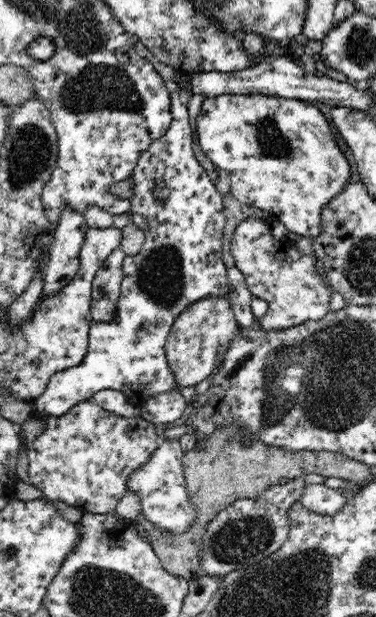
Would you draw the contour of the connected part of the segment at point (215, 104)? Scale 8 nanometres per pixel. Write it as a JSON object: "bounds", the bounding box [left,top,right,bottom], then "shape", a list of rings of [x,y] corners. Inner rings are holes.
{"bounds":[195,94,351,240],"shape":[[[227,94],[218,97],[209,97],[203,100],[201,111],[196,121],[195,134],[198,138],[200,148],[205,155],[213,161],[213,164],[219,169],[226,170],[231,179],[230,193],[243,204],[253,206],[264,210],[269,214],[270,220],[282,222],[289,232],[300,234],[301,236],[310,237],[312,240],[321,234],[321,210],[323,206],[327,206],[335,196],[339,196],[343,192],[343,188],[347,186],[347,182],[351,182],[351,168],[345,154],[341,152],[337,140],[331,131],[331,124],[327,122],[327,118],[323,115],[321,107],[310,101],[297,100],[294,98],[281,98],[269,96],[266,94]]]}

